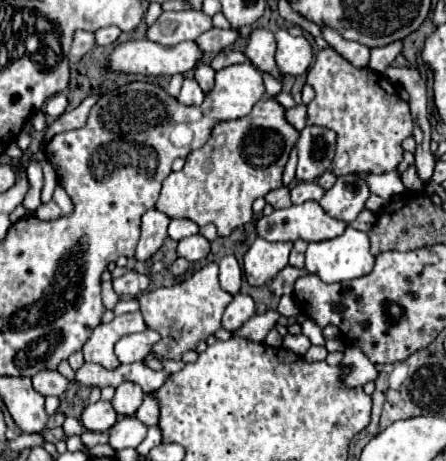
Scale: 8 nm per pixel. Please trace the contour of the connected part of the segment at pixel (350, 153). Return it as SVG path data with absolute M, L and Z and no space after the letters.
M321 49L317 53L317 59L313 67L307 71L307 83L315 89L315 99L307 105L307 123L309 125L321 125L329 127L337 133L337 155L331 163L331 171L335 175L347 175L347 173L387 173L395 169L403 157L403 139L413 133L413 119L409 113L409 103L405 103L397 91L395 85L385 79L385 75L371 71L369 67L357 69L349 61L345 61L339 53L333 49Z

